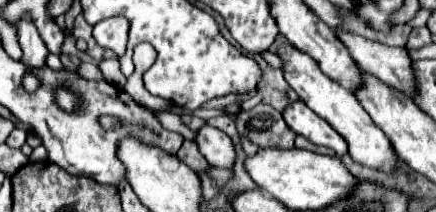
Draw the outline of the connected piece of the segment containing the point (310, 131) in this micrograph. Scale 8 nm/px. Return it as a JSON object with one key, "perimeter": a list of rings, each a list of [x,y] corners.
{"perimeter":[[[297,101],[297,103],[289,105],[283,111],[283,117],[285,117],[287,125],[297,135],[307,137],[315,145],[331,147],[337,153],[337,157],[343,157],[343,155],[349,153],[347,141],[343,141],[343,137],[325,119],[321,119],[317,113],[313,113],[303,101]]]}

